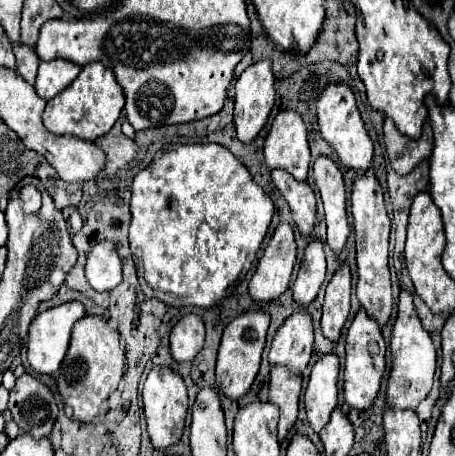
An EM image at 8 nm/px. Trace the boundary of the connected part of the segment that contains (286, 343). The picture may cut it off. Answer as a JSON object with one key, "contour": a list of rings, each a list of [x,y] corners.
{"contour":[[[295,312],[277,330],[269,362],[271,366],[285,366],[293,374],[303,374],[313,352],[313,324],[307,312]]]}

